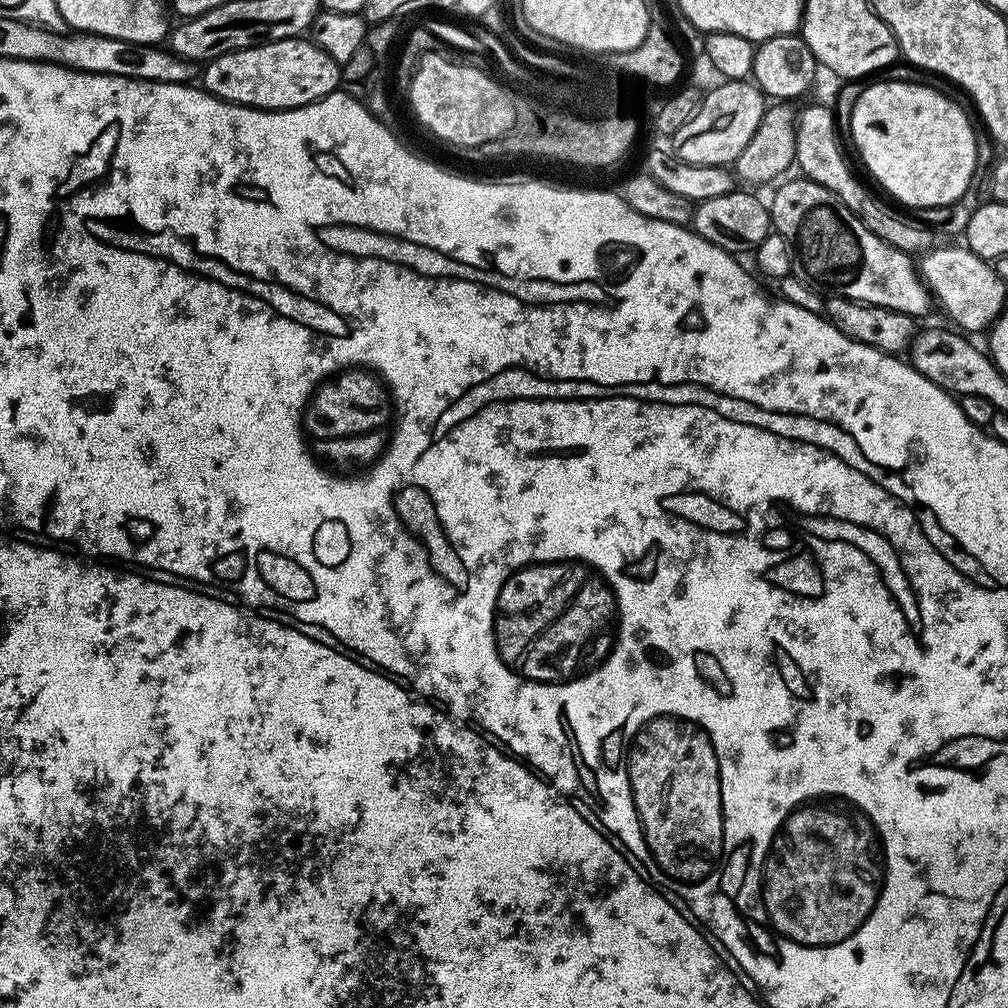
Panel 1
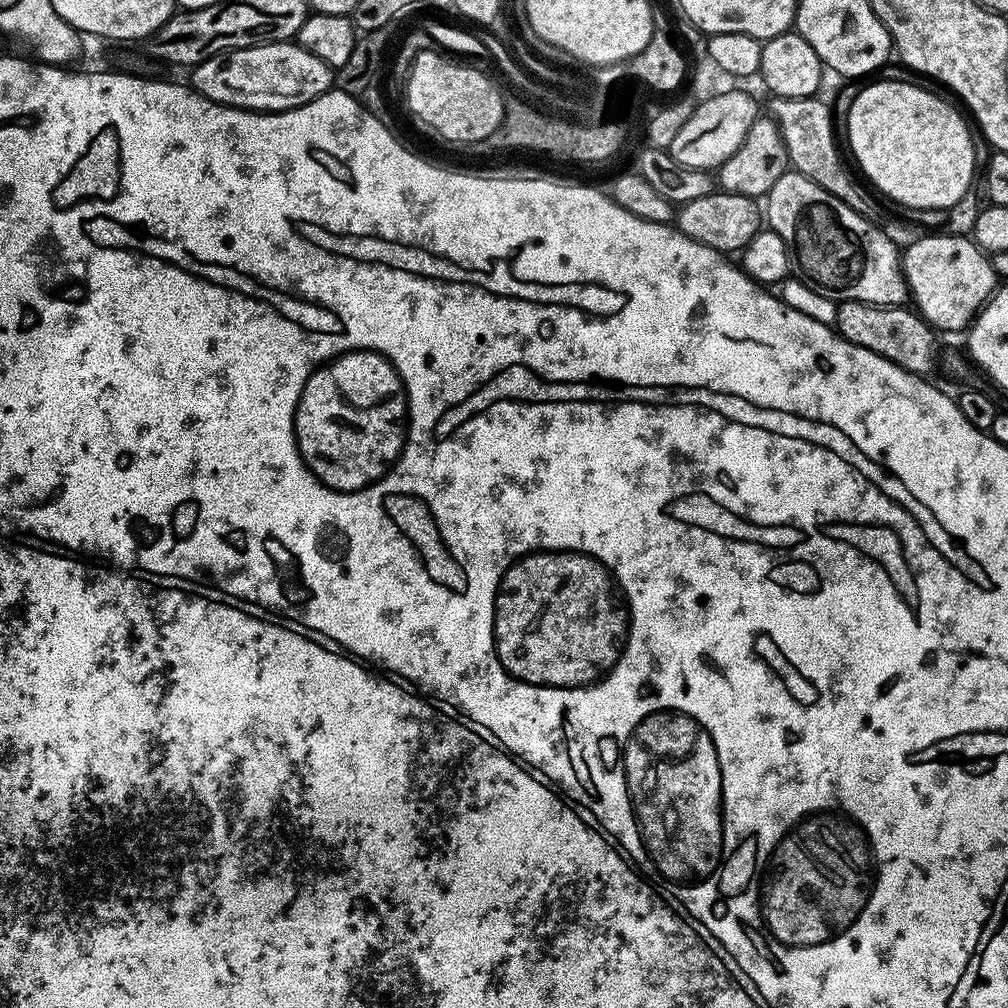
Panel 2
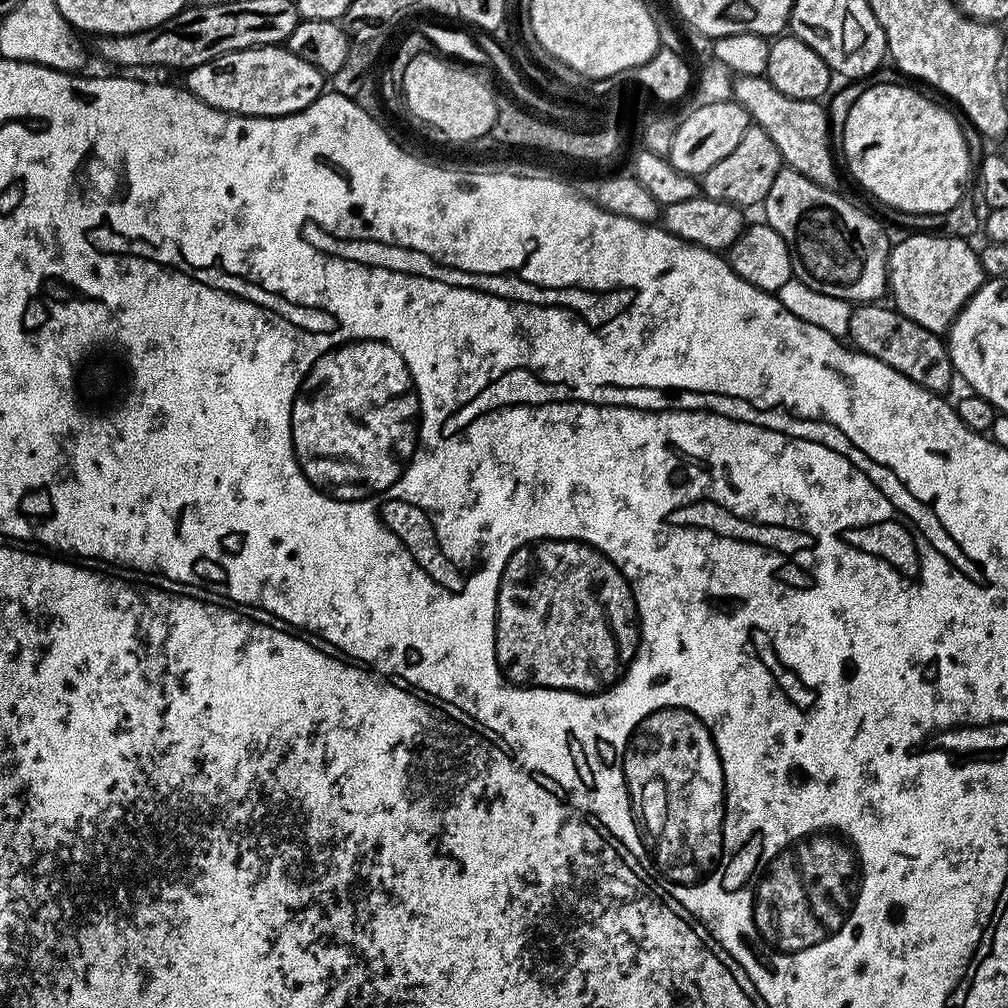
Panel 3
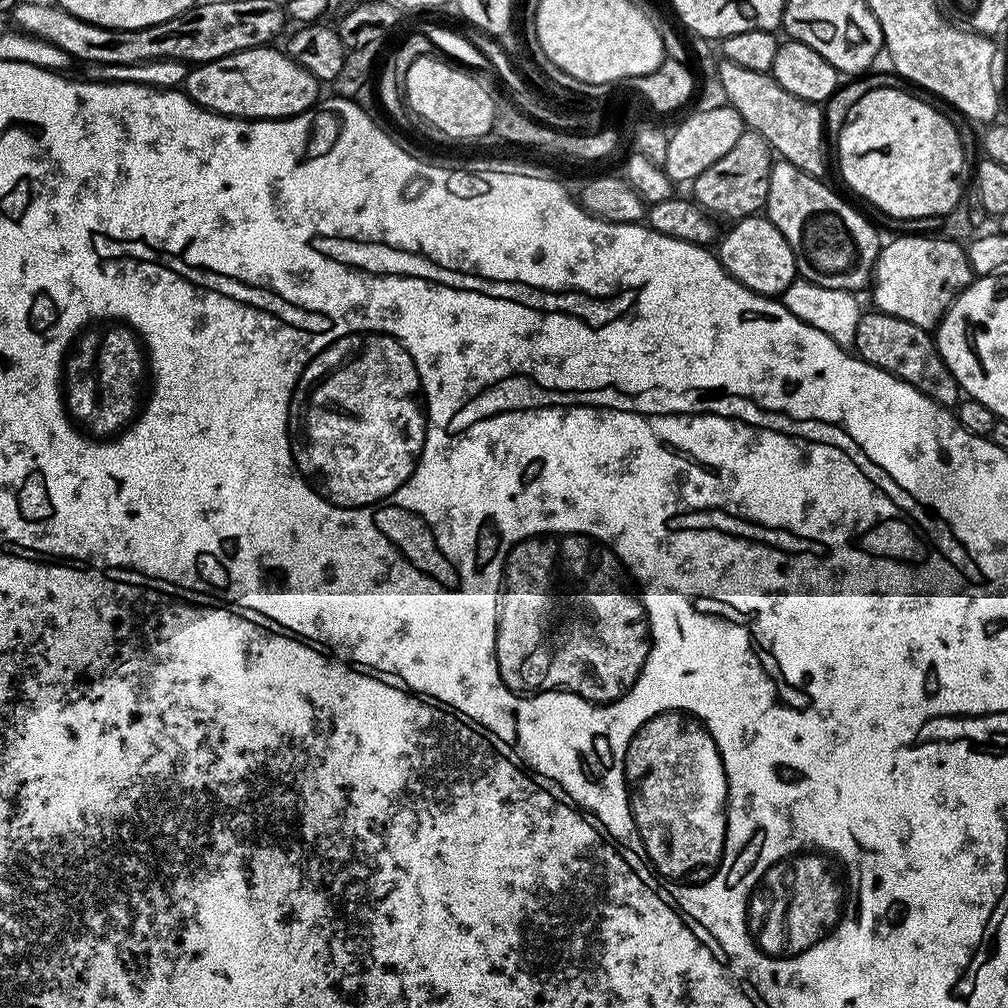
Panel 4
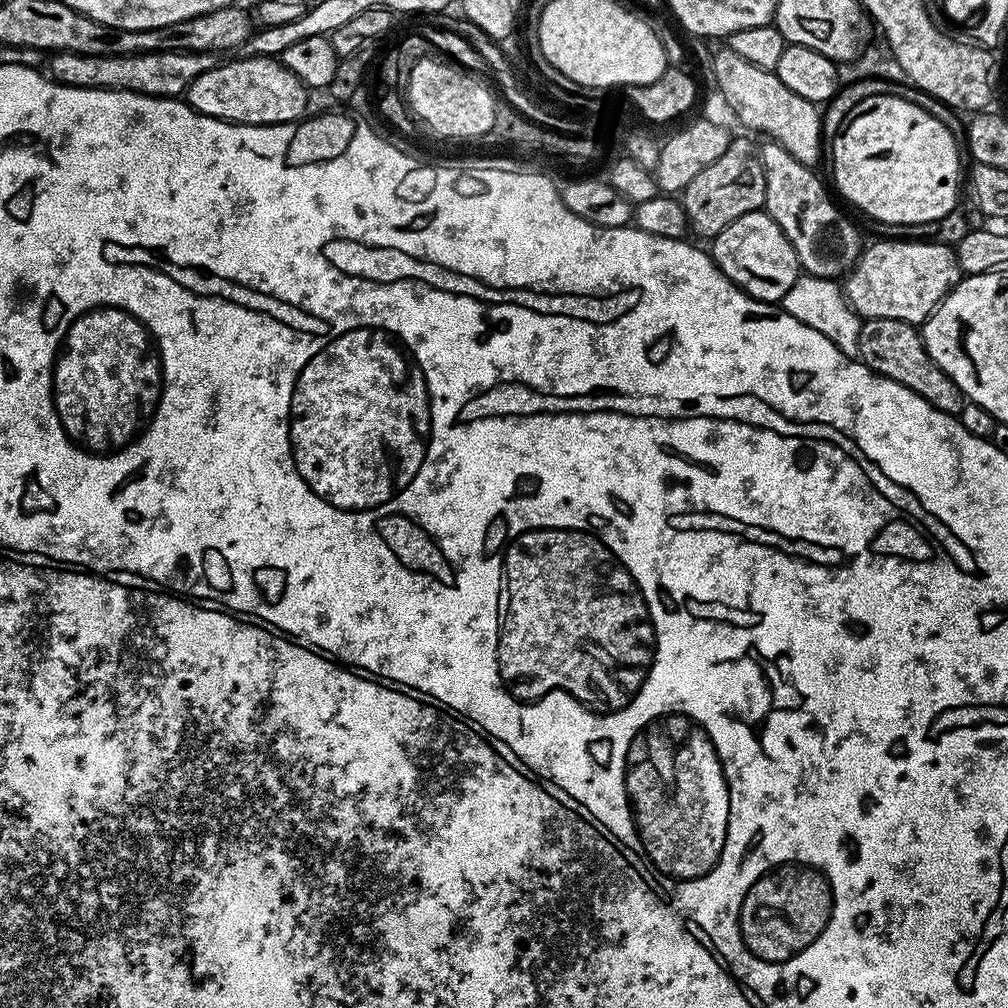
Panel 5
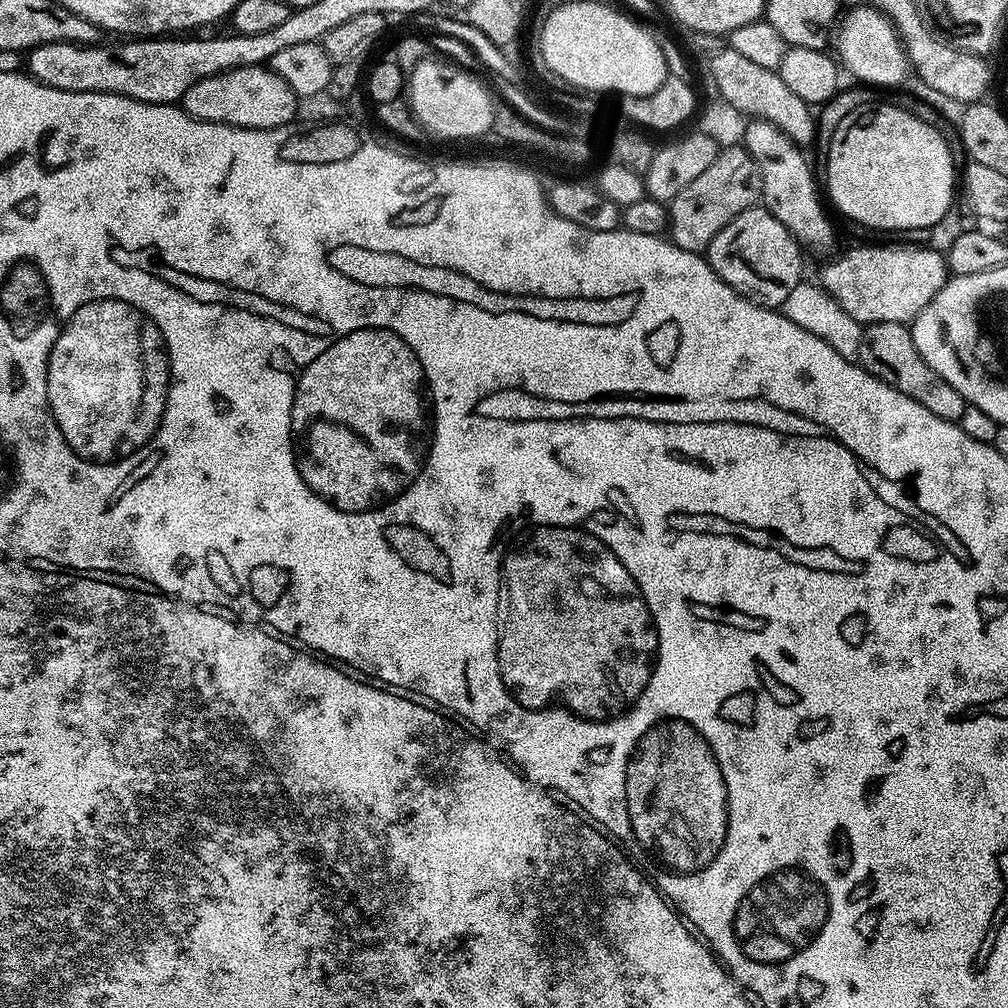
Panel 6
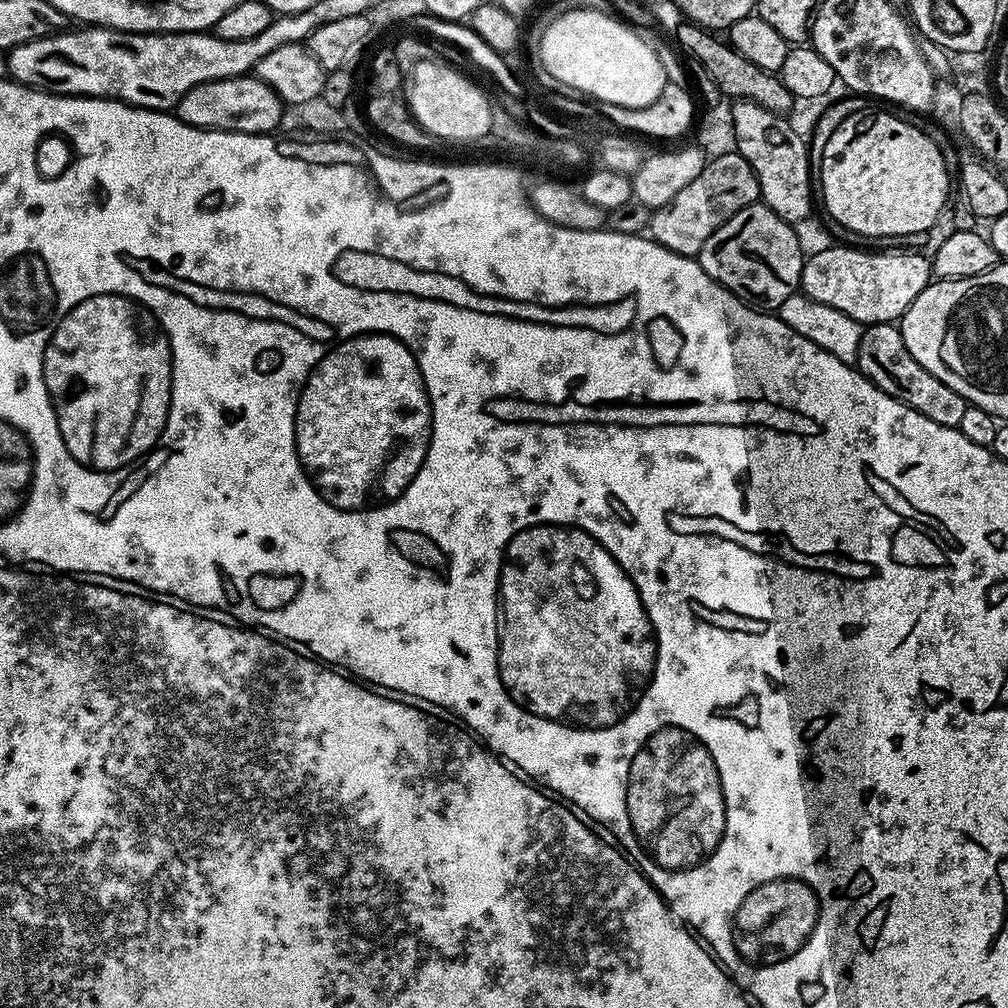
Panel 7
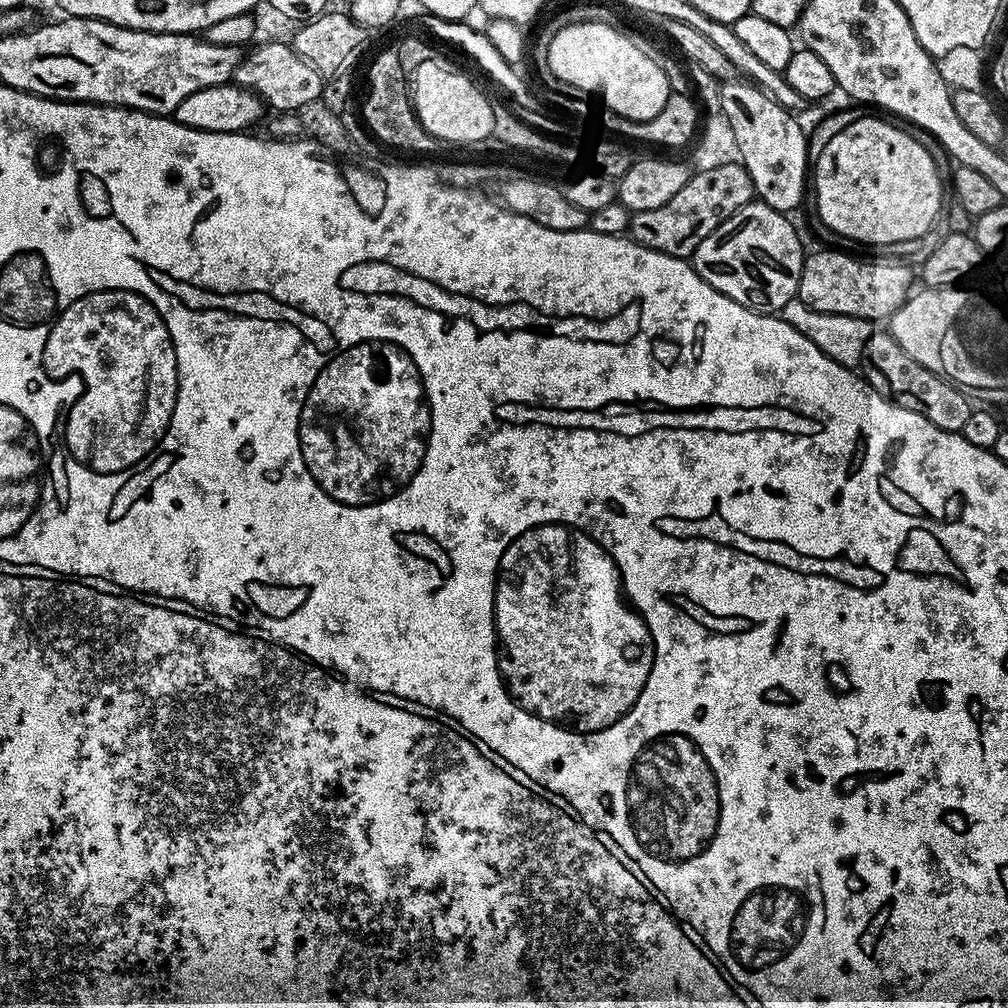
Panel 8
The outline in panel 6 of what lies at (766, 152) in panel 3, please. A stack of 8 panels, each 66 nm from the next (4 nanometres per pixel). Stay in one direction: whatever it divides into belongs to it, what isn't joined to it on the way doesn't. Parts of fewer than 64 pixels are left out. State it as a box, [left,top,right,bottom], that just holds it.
[667,146,761,253]

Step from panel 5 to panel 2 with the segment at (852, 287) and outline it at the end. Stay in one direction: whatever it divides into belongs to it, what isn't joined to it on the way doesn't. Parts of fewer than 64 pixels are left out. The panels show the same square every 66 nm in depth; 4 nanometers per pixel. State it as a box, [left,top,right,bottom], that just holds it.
[902,234,998,333]

